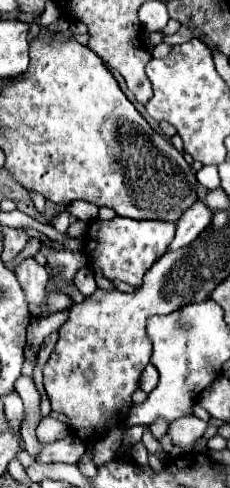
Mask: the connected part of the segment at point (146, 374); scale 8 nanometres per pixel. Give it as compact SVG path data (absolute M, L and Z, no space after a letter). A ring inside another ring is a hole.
M148 364L146 370L144 370L142 376L140 376L140 388L148 394L148 392L152 392L152 388L156 386L156 382L158 382L158 372L156 372L156 368L154 368L152 364Z

